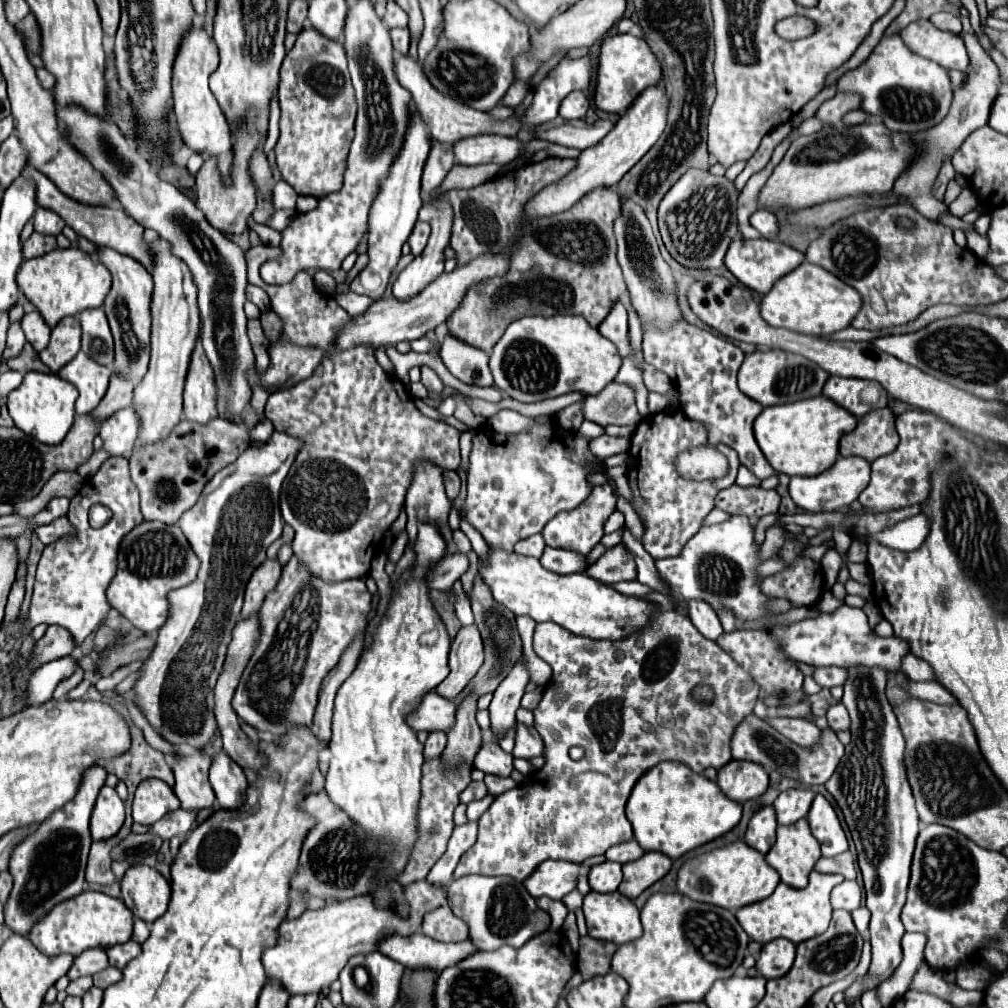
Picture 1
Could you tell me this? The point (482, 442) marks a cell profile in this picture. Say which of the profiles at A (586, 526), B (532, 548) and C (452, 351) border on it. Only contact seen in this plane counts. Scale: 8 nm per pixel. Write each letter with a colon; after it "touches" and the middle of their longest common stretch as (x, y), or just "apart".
A: touches (568, 510)
B: touches (526, 538)
C: apart

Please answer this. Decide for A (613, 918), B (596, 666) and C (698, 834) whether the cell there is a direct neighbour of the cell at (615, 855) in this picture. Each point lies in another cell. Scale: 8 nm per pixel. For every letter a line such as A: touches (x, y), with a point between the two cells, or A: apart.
A: apart
B: touches (617, 843)
C: touches (639, 844)

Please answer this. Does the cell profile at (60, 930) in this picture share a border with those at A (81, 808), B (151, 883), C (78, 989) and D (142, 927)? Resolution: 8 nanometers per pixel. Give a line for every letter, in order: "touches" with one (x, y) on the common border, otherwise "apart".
A: touches (53, 907)
B: touches (127, 907)
C: apart
D: touches (132, 927)

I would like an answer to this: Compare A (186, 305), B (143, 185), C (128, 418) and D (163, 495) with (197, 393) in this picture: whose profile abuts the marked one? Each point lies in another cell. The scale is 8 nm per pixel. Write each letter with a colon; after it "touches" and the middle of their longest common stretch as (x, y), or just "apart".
A: touches (186, 376)
B: touches (212, 373)
C: apart
D: touches (198, 422)

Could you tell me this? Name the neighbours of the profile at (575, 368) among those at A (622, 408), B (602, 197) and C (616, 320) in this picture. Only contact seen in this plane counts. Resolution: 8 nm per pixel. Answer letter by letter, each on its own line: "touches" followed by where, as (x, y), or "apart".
A: touches (600, 391)
B: touches (544, 316)
C: touches (610, 341)

